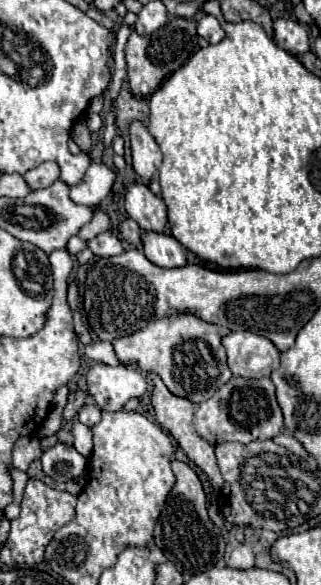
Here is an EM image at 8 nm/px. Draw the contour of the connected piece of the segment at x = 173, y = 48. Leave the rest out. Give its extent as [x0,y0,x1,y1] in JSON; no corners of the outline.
[126,18,198,98]

